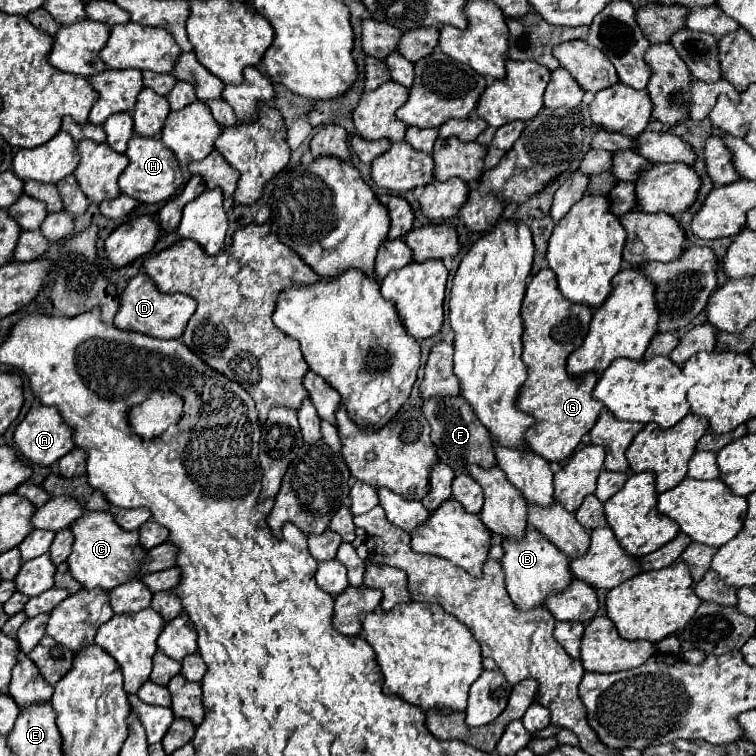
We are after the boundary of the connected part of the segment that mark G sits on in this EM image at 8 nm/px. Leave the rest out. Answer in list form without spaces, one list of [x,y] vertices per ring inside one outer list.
[[[542,269],[528,285],[522,305],[522,319],[522,361],[528,367],[528,379],[518,393],[516,407],[522,413],[534,417],[534,425],[526,433],[528,447],[550,463],[562,463],[578,447],[580,439],[594,427],[602,411],[602,403],[592,395],[598,375],[590,372],[580,379],[574,379],[566,373],[566,359],[574,349],[582,345],[586,337],[586,327],[592,319],[592,309],[564,299],[558,289],[554,271]]]

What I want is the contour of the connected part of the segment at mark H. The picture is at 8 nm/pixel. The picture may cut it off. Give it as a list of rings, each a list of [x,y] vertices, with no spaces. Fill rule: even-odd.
[[[134,135],[128,141],[126,155],[130,159],[130,165],[120,175],[118,185],[120,185],[120,191],[124,195],[130,195],[140,203],[160,203],[160,201],[172,197],[178,191],[178,187],[182,185],[182,181],[184,181],[180,165],[174,159],[174,153],[170,149],[166,149],[160,139]]]

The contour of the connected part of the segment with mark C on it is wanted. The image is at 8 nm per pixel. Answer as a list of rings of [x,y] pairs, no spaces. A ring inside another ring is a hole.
[[[116,509],[114,515],[110,511],[84,511],[84,515],[70,525],[70,531],[74,535],[74,545],[66,563],[70,567],[72,577],[80,581],[86,589],[102,587],[104,591],[110,591],[116,585],[130,581],[132,577],[140,577],[136,575],[138,571],[136,563],[142,561],[144,549],[140,547],[138,531],[134,529],[138,529],[148,519],[150,511],[146,509]]]

